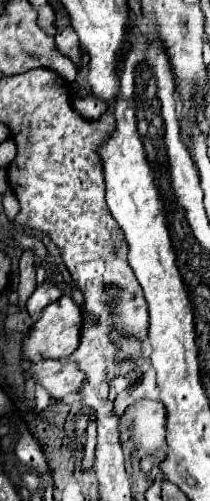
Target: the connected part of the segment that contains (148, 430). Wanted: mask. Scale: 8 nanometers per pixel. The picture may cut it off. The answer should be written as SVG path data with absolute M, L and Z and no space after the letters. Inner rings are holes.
M138 399L120 417L120 435L124 455L130 457L132 449L140 449L146 457L140 463L144 471L150 471L166 449L166 409L154 399Z

